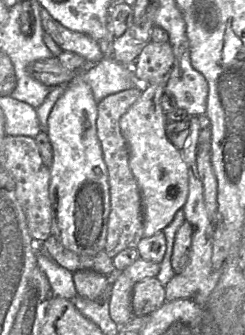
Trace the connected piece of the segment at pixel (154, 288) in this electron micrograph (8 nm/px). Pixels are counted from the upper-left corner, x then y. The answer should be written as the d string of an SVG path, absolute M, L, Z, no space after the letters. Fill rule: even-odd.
M157 277L135 283L132 294L133 314L144 317L159 309L167 301L164 287Z

